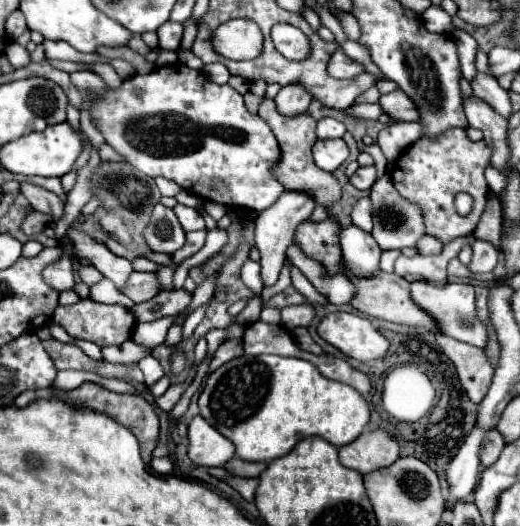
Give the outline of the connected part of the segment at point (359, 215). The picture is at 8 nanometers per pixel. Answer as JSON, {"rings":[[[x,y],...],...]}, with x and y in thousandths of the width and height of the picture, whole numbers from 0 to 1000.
{"rings":[[[698,375],[683,394],[679,394],[679,424],[687,432],[694,432],[698,439],[713,439],[717,424],[713,424],[713,386],[710,386],[710,375]]]}

